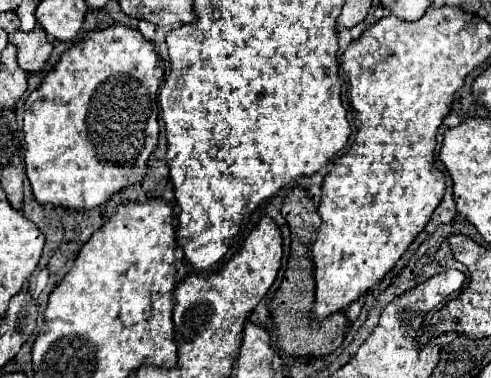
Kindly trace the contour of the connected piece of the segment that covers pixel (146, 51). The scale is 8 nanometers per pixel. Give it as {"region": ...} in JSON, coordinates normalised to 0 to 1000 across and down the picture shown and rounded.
{"region":[[[224,66],[183,82],[171,103],[126,140],[106,188],[94,193],[81,230],[53,262],[49,373],[53,373],[53,468],[77,537],[179,558],[216,537],[257,489],[285,484],[297,458],[297,426],[322,384],[322,235],[334,204],[334,161],[277,71]]]}

